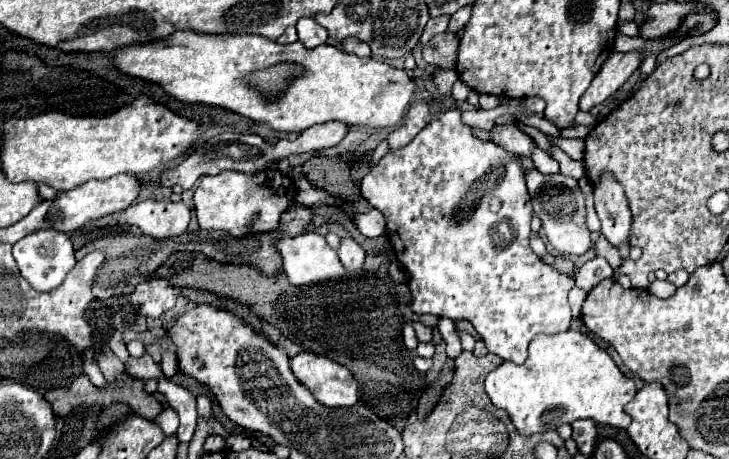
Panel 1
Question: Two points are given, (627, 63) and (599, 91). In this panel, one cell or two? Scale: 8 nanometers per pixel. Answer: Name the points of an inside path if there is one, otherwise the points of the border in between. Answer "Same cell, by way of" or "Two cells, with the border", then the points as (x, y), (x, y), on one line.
Same cell, by way of (616, 79)

